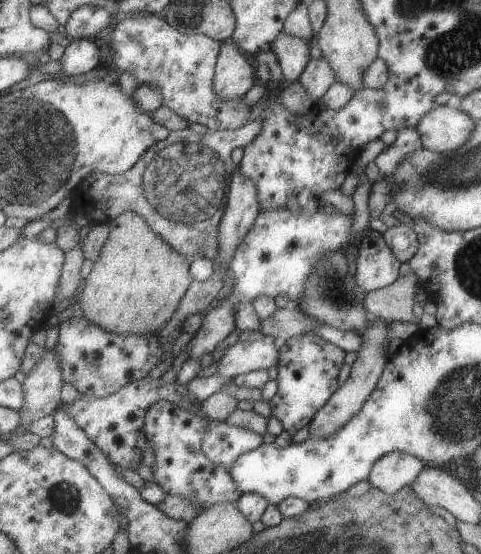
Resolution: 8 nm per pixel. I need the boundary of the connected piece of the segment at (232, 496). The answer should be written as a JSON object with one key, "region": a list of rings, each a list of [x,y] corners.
{"region":[[[155,402],[143,418],[143,434],[153,450],[151,472],[155,483],[172,496],[185,498],[198,510],[205,509],[214,503],[235,503],[241,496],[237,486],[230,478],[230,472],[215,462],[211,462],[202,450],[202,437],[207,432],[207,422],[201,416],[191,414],[171,402]]]}

